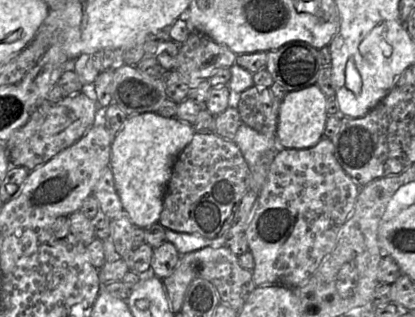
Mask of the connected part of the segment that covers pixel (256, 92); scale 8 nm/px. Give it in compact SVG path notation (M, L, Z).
M253 85L237 97L237 108L245 125L276 138L279 101L268 88Z

